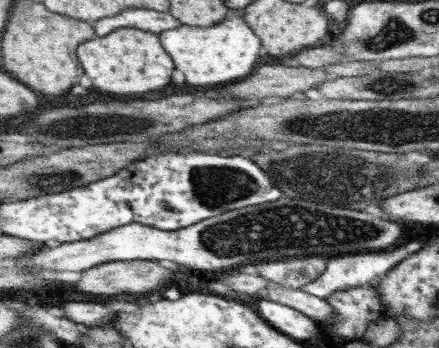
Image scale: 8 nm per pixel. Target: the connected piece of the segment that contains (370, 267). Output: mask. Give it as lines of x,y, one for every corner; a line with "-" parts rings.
390,247
386,250
376,250
374,252
364,252
357,254
336,255
325,259
324,271
310,283
300,287
302,291
315,295
316,297
324,299
335,291
356,286
367,286
375,281
378,277
382,277
388,273
394,265
398,265
400,260
405,256
398,247

